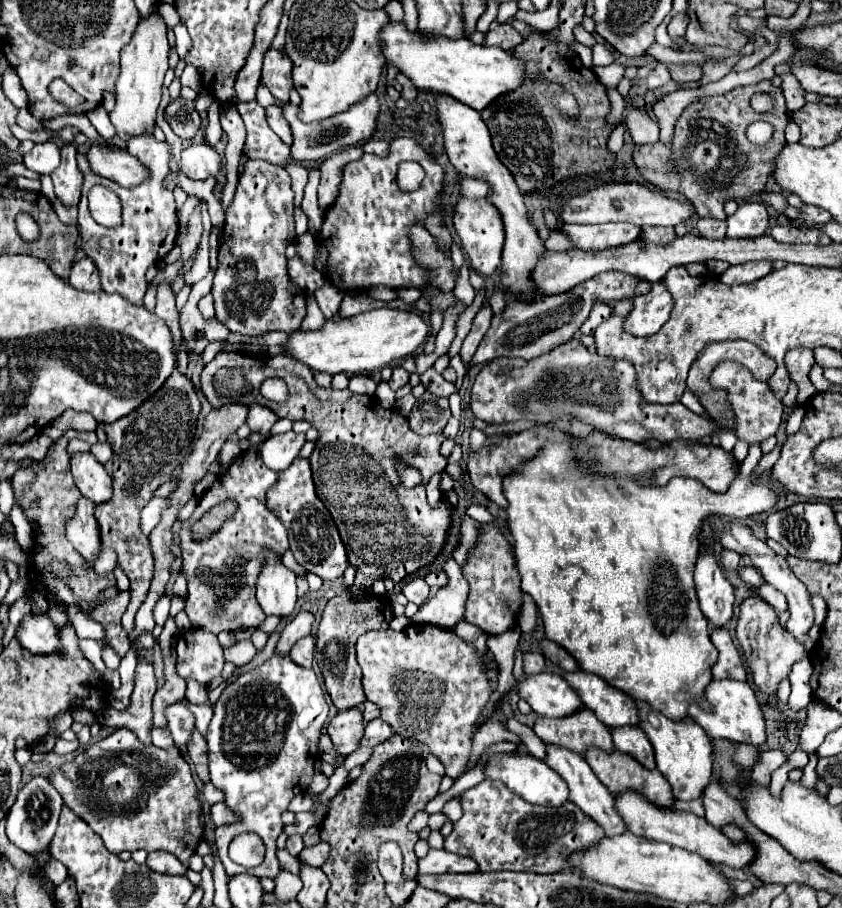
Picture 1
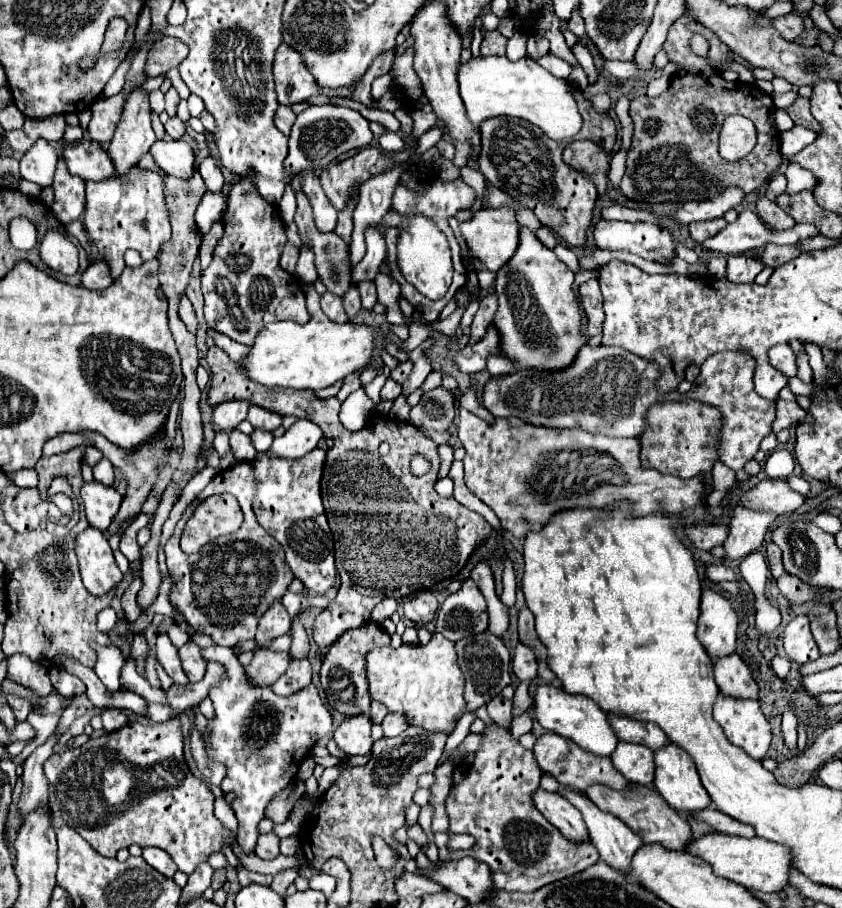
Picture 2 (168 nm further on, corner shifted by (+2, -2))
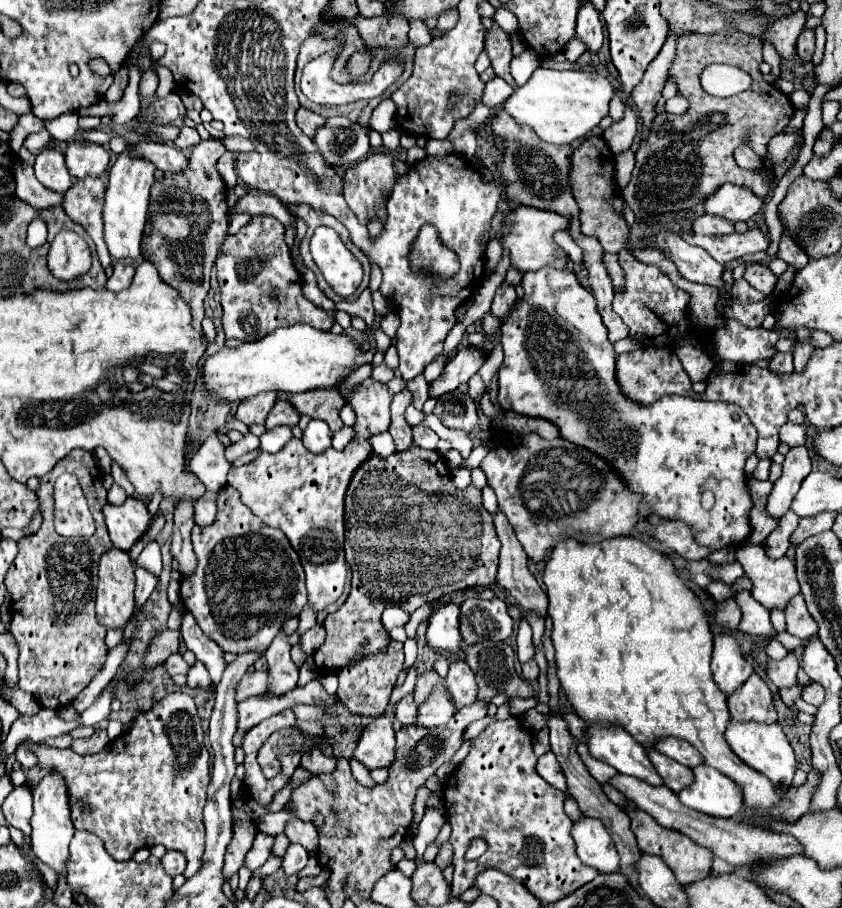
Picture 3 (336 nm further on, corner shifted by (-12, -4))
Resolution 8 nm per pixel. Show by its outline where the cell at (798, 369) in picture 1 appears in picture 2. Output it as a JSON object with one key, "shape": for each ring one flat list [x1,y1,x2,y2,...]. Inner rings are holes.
{"shape":[[778,344,778,346,772,346,772,350,768,350,768,360,770,364,780,370,782,374,786,374,788,378,796,376,796,354,792,352,792,348,788,344]]}

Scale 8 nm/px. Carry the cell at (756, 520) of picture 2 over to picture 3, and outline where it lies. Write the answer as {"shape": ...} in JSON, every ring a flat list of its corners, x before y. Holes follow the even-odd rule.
{"shape":[[806,446,790,448,782,466,784,466,784,472,774,482,774,488,772,488,768,502,766,502,766,514,772,516,776,522,780,522,782,516,790,510,792,498,796,496,804,476,808,476,812,472,808,448]]}

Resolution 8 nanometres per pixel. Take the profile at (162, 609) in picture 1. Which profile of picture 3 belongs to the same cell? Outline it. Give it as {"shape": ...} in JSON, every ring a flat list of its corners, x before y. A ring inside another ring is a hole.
{"shape":[[174,654,174,656,170,656,166,660,166,668,168,668,170,676,174,676,174,674,188,674,190,664,186,664,186,660,180,654]]}

